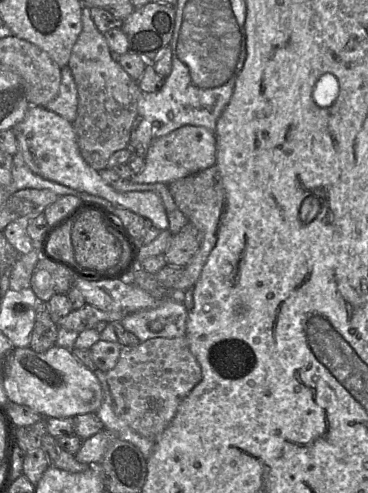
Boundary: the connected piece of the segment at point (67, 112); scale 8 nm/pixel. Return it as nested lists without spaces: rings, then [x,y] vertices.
[[[69,66],[61,68],[61,84],[57,96],[46,107],[70,123],[77,117],[78,90]]]

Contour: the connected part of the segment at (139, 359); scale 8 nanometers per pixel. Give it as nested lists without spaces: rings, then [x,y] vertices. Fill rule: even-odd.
[[[186,336],[152,338],[133,347],[121,347],[116,365],[105,373],[115,414],[141,436],[156,441],[174,418],[180,402],[200,382],[201,367],[192,354]]]

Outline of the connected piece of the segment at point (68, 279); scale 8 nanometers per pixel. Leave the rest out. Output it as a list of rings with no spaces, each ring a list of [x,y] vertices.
[[[40,258],[32,272],[30,288],[39,301],[47,302],[55,294],[67,294],[75,276],[63,265]]]

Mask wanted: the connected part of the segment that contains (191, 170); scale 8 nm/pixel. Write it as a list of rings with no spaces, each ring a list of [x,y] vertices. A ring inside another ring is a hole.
[[[184,125],[165,136],[152,139],[145,156],[145,167],[129,181],[142,184],[169,184],[215,165],[216,153],[215,132],[203,126]]]

